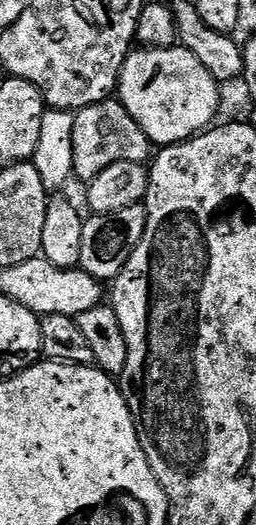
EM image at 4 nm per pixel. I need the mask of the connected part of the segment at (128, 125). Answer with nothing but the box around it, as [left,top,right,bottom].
[72,100,152,184]

